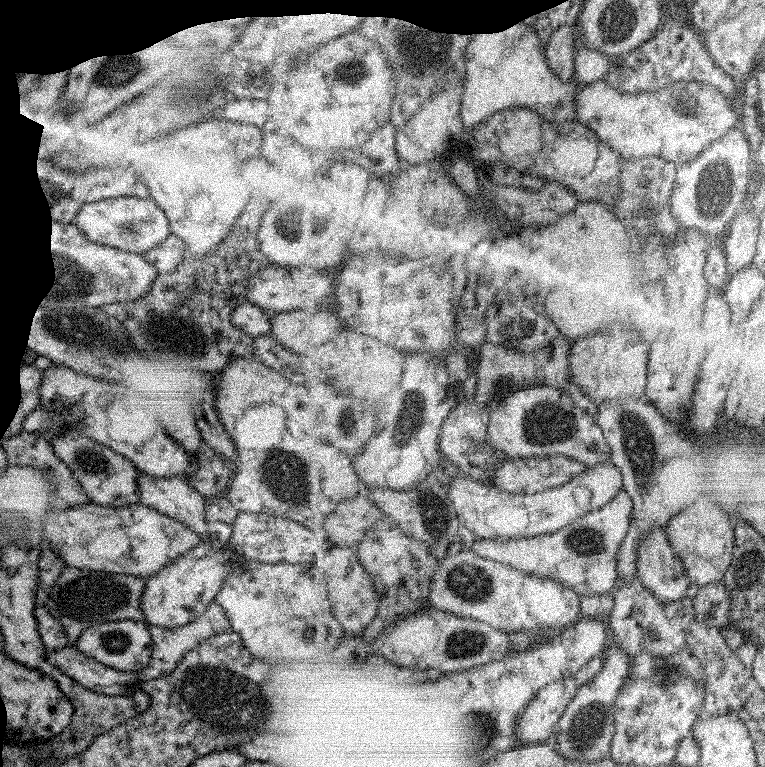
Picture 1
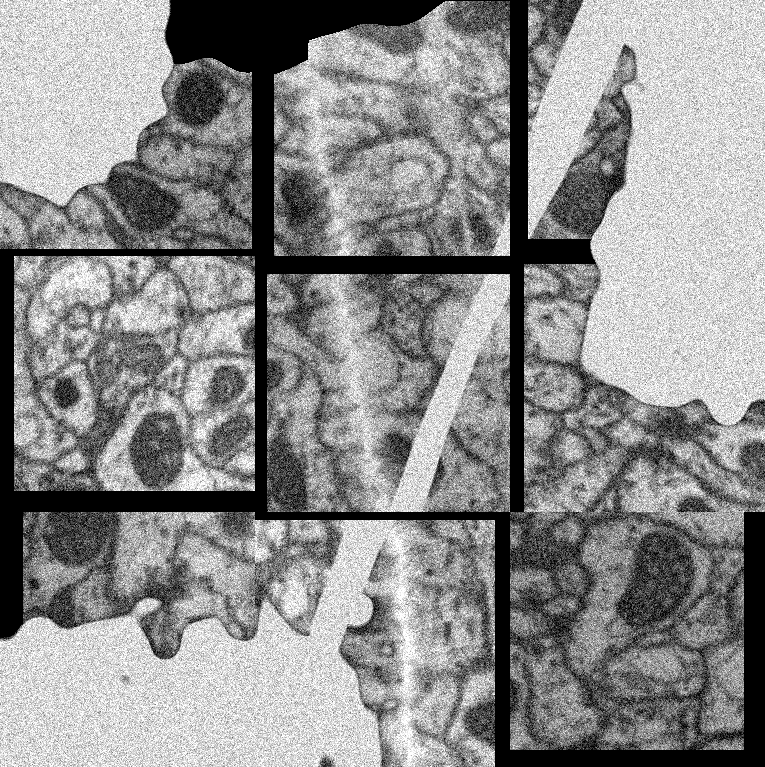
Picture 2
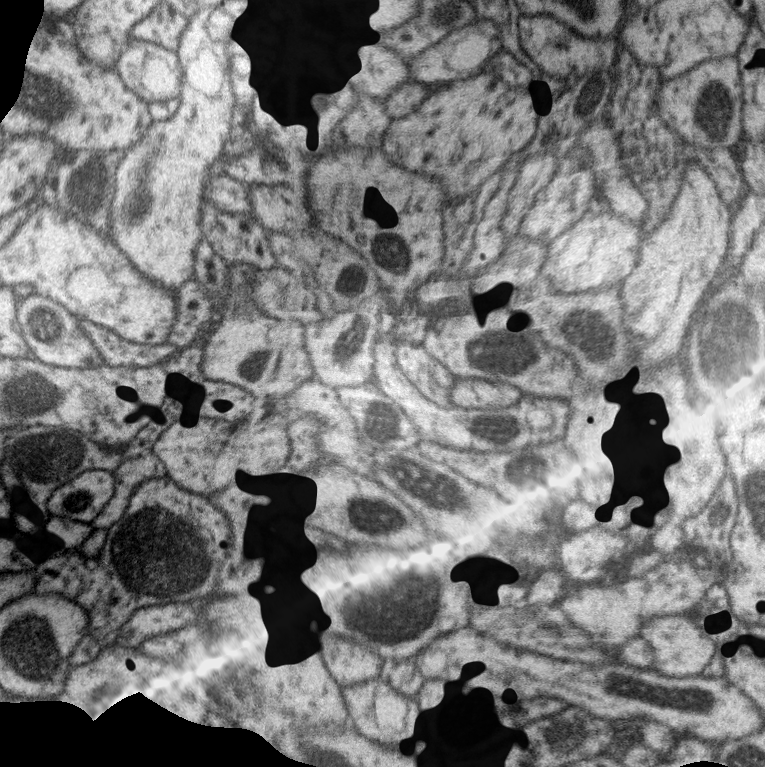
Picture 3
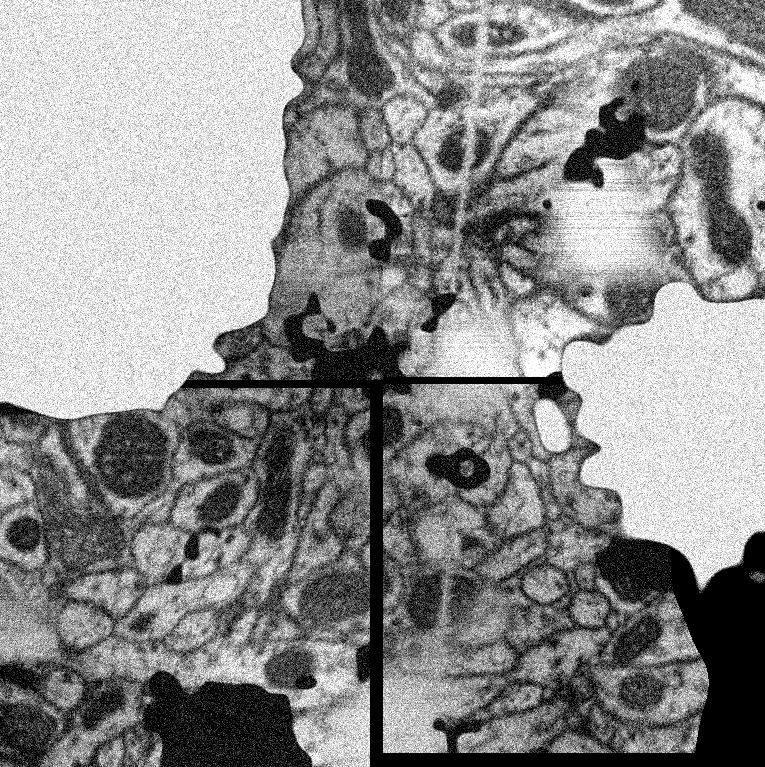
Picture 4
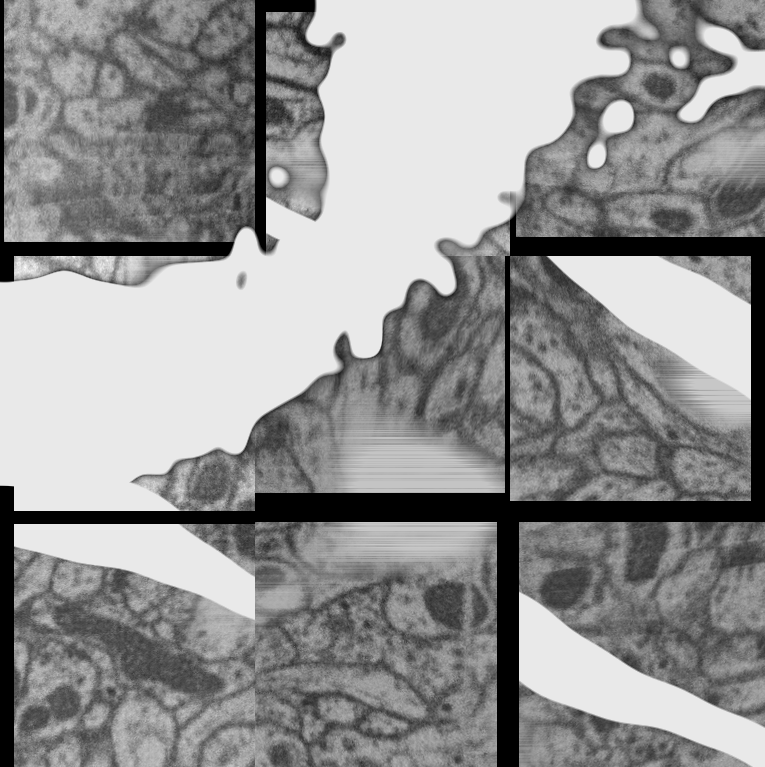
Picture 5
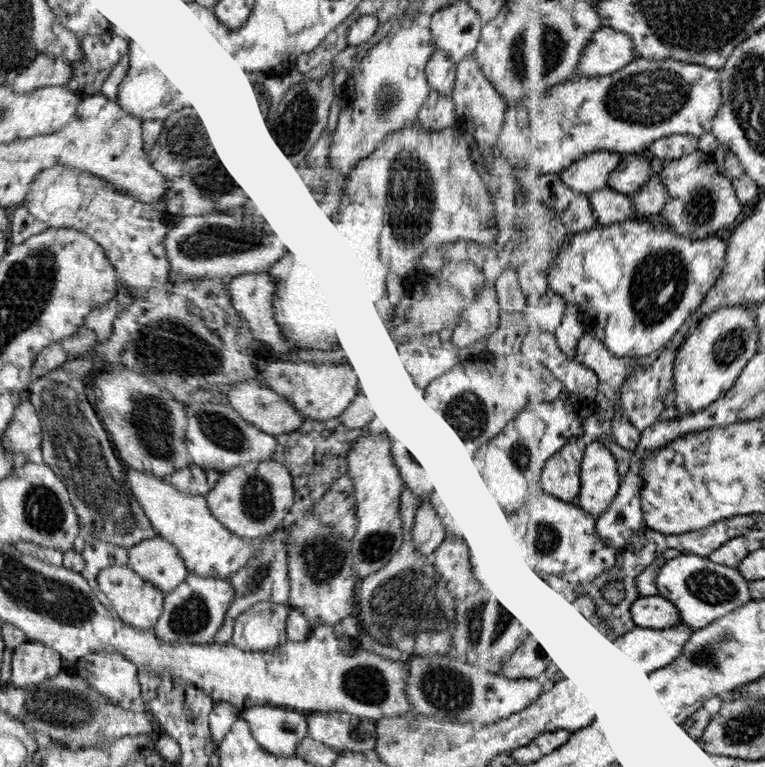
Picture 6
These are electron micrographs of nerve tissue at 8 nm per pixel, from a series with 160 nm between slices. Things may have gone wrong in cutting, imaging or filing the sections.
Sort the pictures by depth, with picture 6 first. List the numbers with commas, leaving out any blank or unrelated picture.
6, 4, 2, 3, 1, 5

